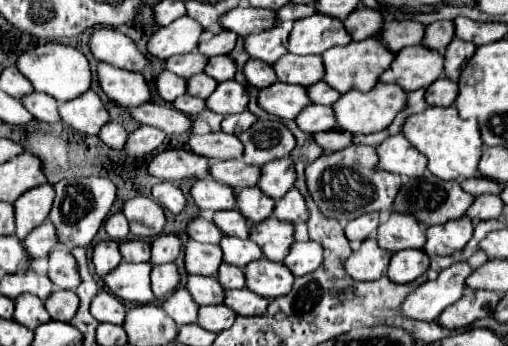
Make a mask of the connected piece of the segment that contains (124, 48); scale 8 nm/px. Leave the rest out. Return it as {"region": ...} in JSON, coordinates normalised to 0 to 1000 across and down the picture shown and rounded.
{"region":[[[197,81],[181,98],[177,150],[197,179],[260,208],[280,208],[295,191],[295,168],[264,127],[260,110],[220,81]]]}

